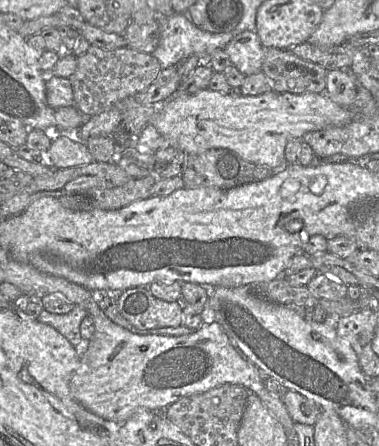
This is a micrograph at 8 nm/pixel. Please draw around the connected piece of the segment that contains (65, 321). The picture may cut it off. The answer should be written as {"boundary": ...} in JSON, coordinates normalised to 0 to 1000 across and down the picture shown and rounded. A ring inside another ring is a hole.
{"boundary":[[[198,686],[179,704],[142,704],[113,693],[100,717],[148,738],[193,776],[211,785],[211,794],[222,794],[235,765],[224,765],[214,756],[211,729],[230,706],[232,700],[211,686]]]}

